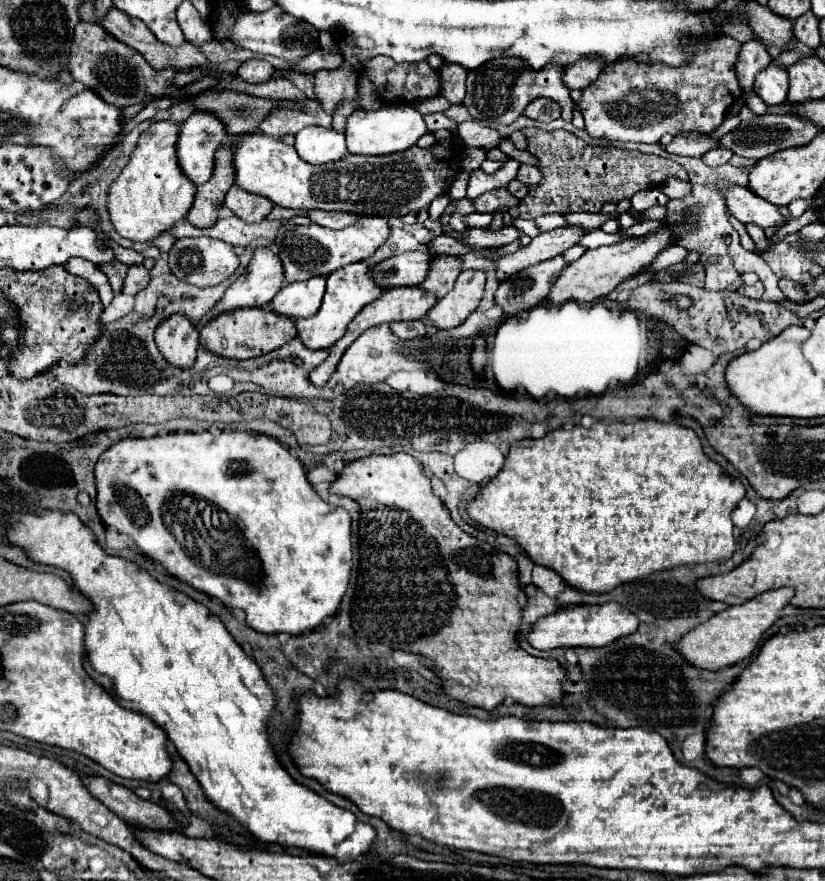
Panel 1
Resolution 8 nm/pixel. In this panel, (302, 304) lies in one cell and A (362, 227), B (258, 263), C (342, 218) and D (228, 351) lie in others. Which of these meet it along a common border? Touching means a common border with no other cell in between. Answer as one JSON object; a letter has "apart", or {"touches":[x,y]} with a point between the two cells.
{"A":{"touches":[308,278]},"B":{"touches":[274,296]},"C":"apart","D":{"touches":[281,314]}}

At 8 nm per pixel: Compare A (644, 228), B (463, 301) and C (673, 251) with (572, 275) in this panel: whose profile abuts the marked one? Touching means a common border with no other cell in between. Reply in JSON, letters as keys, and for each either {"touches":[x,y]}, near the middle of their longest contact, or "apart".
{"A":{"touches":[652,232]},"B":"apart","C":{"touches":[655,256]}}

